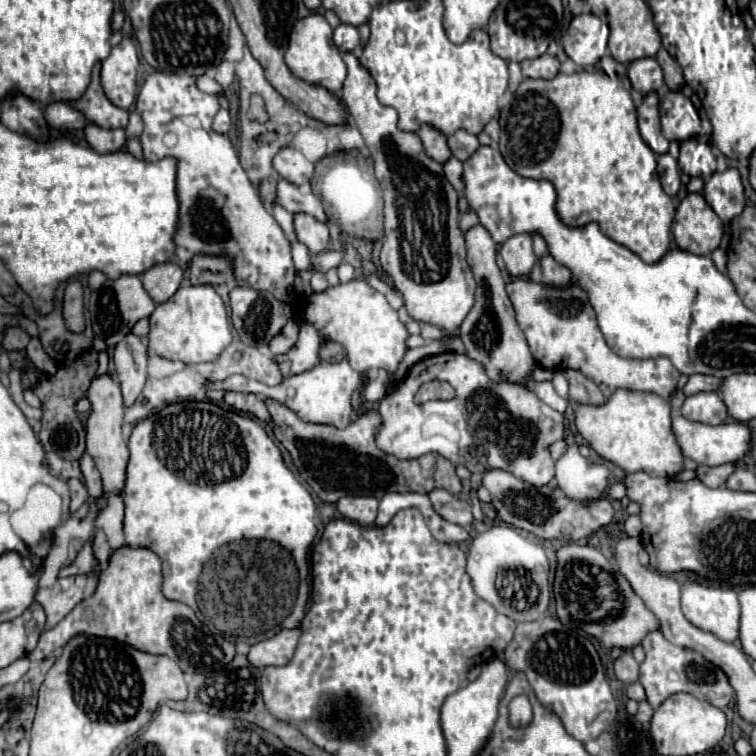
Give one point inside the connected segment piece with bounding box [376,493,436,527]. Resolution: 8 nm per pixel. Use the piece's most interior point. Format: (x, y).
(390, 504)

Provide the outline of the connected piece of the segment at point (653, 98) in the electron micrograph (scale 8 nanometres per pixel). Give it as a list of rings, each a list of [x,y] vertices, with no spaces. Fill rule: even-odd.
[[[648,93],[642,101],[642,105],[638,107],[638,127],[640,127],[640,135],[642,139],[650,145],[650,149],[654,153],[666,153],[668,151],[668,141],[664,139],[664,135],[660,133],[660,97],[658,93]]]

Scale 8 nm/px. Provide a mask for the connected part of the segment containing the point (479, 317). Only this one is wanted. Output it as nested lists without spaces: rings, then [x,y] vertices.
[[[480,223],[466,231],[466,249],[468,249],[468,265],[476,279],[476,293],[474,293],[474,305],[468,313],[468,317],[460,325],[460,339],[466,347],[466,357],[480,363],[486,371],[486,375],[492,381],[508,381],[516,385],[530,385],[528,379],[532,371],[536,369],[536,361],[530,355],[526,337],[522,329],[518,327],[514,307],[506,295],[506,283],[500,275],[500,269],[496,265],[496,245]]]

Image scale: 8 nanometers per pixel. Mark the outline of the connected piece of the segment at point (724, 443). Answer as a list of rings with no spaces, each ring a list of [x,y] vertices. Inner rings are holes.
[[[672,415],[672,433],[674,433],[684,457],[690,457],[696,463],[710,465],[710,467],[734,463],[734,461],[742,459],[750,447],[750,429],[742,423],[722,423],[718,427],[712,427],[712,425],[688,421],[682,415]]]

